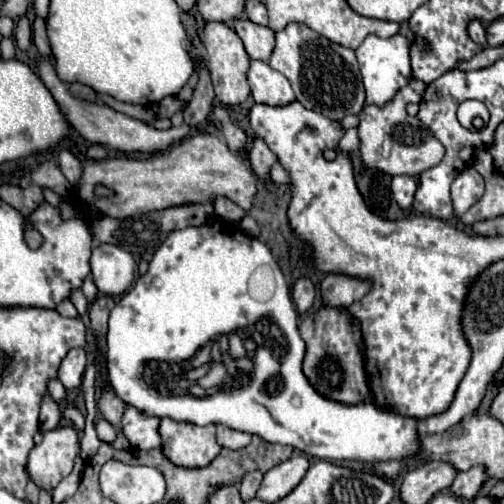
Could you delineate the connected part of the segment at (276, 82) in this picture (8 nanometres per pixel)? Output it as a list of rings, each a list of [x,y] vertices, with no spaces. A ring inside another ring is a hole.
[[[264,61],[250,63],[248,83],[250,83],[252,97],[256,103],[278,107],[278,105],[290,105],[296,101],[288,79],[282,73],[274,71]]]

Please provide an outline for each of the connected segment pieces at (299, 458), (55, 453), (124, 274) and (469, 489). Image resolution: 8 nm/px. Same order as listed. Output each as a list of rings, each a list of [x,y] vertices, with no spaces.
[[[296,455],[288,461],[272,467],[264,475],[264,479],[260,483],[260,489],[256,493],[256,499],[264,501],[264,503],[280,501],[302,481],[308,467],[310,467],[310,463],[304,455]]]
[[[58,427],[54,431],[44,433],[40,445],[34,445],[28,453],[26,473],[28,479],[52,493],[56,485],[72,473],[74,457],[80,453],[78,431],[74,427]]]
[[[98,245],[90,259],[94,283],[106,295],[122,295],[134,281],[134,257],[116,245]]]
[[[470,469],[470,471],[464,471],[464,473],[456,473],[456,477],[450,485],[450,491],[458,497],[472,499],[484,481],[486,481],[484,469]]]

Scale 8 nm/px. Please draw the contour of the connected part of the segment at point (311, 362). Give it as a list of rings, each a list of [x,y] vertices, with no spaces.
[[[326,305],[318,307],[314,313],[308,313],[306,319],[302,319],[300,335],[306,343],[302,369],[312,387],[322,397],[336,403],[356,405],[358,401],[362,401],[366,393],[366,381],[360,359],[360,335],[356,327],[348,321],[348,317]]]

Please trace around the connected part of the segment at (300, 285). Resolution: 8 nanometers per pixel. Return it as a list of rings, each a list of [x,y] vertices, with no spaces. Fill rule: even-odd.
[[[304,277],[298,279],[294,283],[294,287],[292,287],[292,303],[294,303],[296,311],[300,315],[304,315],[306,311],[312,309],[314,299],[316,299],[316,289],[314,289],[312,281],[310,279],[304,279]]]

